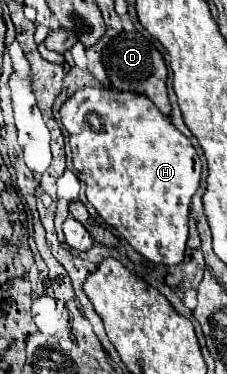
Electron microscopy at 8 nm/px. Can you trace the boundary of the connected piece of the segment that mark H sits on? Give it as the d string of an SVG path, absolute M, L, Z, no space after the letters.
M79 89L77 93L73 93L63 105L59 108L60 127L62 130L66 130L69 136L69 145L71 145L71 155L73 155L73 170L67 169L65 171L73 171L77 177L81 187L85 186L85 197L87 201L95 207L95 211L101 215L101 219L115 227L125 239L127 243L139 251L143 257L147 257L149 261L153 263L163 263L167 265L165 261L175 261L175 263L169 263L169 265L177 265L177 261L181 263L183 261L183 251L185 251L185 243L187 243L187 219L189 219L189 207L191 207L191 197L195 195L195 191L199 189L199 177L201 177L201 161L199 161L199 155L195 153L191 141L179 133L179 129L169 121L169 117L165 117L145 95L139 95L139 93L123 93L123 91L115 91L115 89Z

